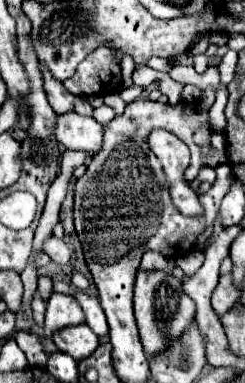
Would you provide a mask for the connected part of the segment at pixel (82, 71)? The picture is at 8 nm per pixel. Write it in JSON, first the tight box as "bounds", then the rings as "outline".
{"bounds":[64,45,122,97],"outline":[[[98,45],[78,67],[76,73],[64,81],[64,87],[78,97],[98,97],[116,91],[122,83],[122,69],[114,51]]]}

